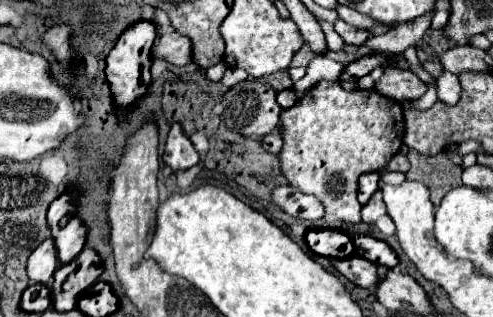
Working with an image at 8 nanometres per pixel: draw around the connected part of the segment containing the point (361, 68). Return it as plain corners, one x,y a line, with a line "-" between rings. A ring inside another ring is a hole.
384,54
364,56
364,58
360,58
360,60
352,62
352,64
348,64
348,66
344,68
344,72
340,74
340,80
356,82
356,80
360,80
362,76
370,74
370,70
372,70
372,68
376,68
376,66
388,66
388,64
390,64
390,62
388,62
388,58
386,58

